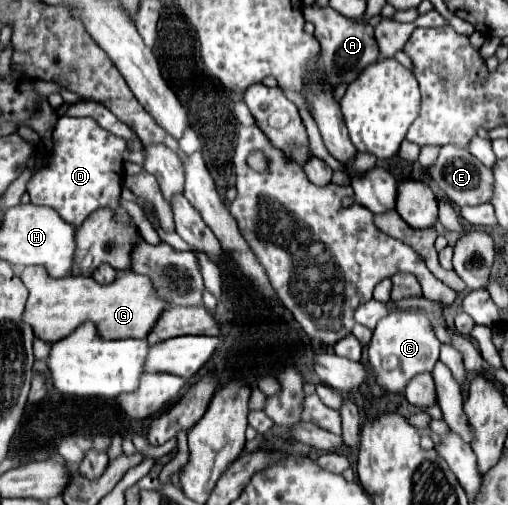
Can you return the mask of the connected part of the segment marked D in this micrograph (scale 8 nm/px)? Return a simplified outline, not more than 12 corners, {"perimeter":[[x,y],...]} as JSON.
{"perimeter":[[60,116],[34,204],[80,226],[120,204],[126,140],[94,118]]}

